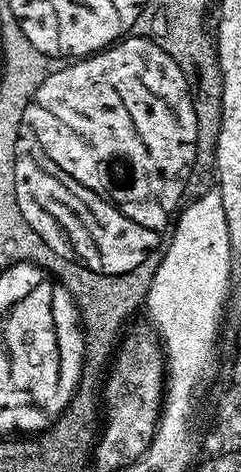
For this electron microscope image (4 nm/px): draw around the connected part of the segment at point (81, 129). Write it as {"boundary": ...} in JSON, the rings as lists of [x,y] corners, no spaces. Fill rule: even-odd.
{"boundary":[[[129,36],[114,47],[106,47],[93,61],[76,64],[64,72],[57,71],[51,80],[45,82],[45,87],[40,88],[37,99],[27,104],[25,111],[31,115],[32,135],[41,147],[45,164],[53,167],[57,154],[61,154],[61,158],[77,158],[77,184],[89,182],[87,212],[96,216],[97,222],[125,222],[127,219],[127,216],[118,216],[115,208],[107,208],[95,196],[90,196],[90,191],[97,190],[93,182],[109,182],[109,178],[113,178],[113,186],[121,186],[121,182],[117,182],[117,174],[121,174],[121,170],[117,170],[117,166],[109,166],[109,162],[113,162],[109,154],[117,154],[117,150],[133,150],[133,154],[141,158],[141,194],[149,194],[149,186],[157,186],[157,182],[161,182],[161,202],[153,202],[153,206],[161,206],[162,218],[172,219],[178,213],[185,198],[187,176],[193,171],[197,121],[187,80],[179,64],[175,64],[159,44],[150,38]],[[93,166],[109,166],[109,170],[97,178],[97,170],[93,170]]]}

